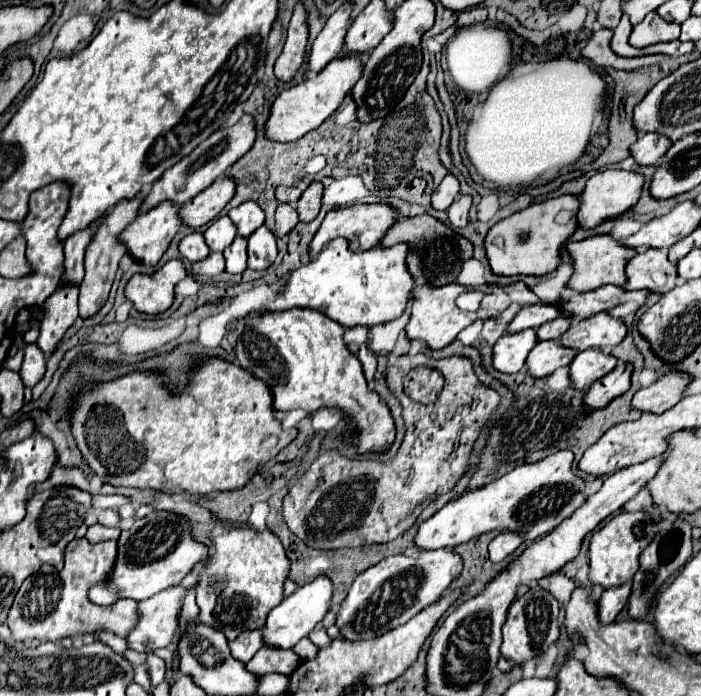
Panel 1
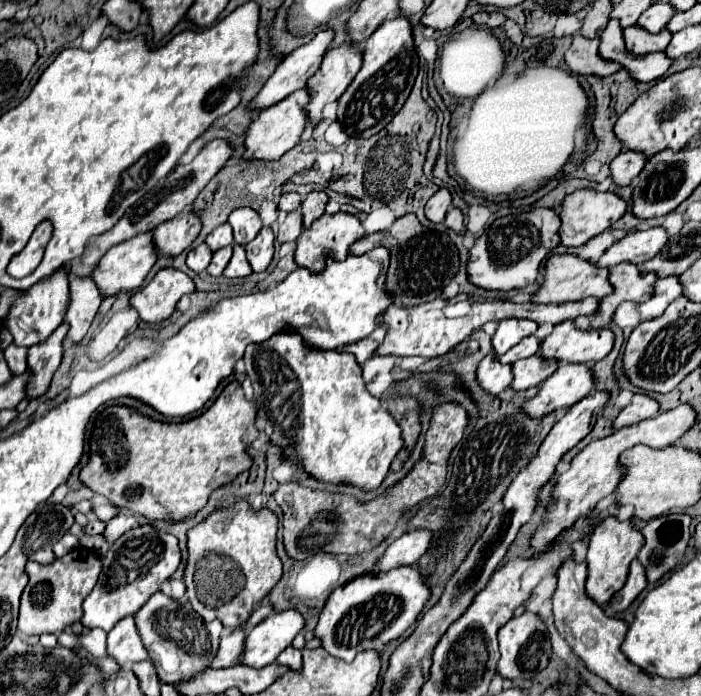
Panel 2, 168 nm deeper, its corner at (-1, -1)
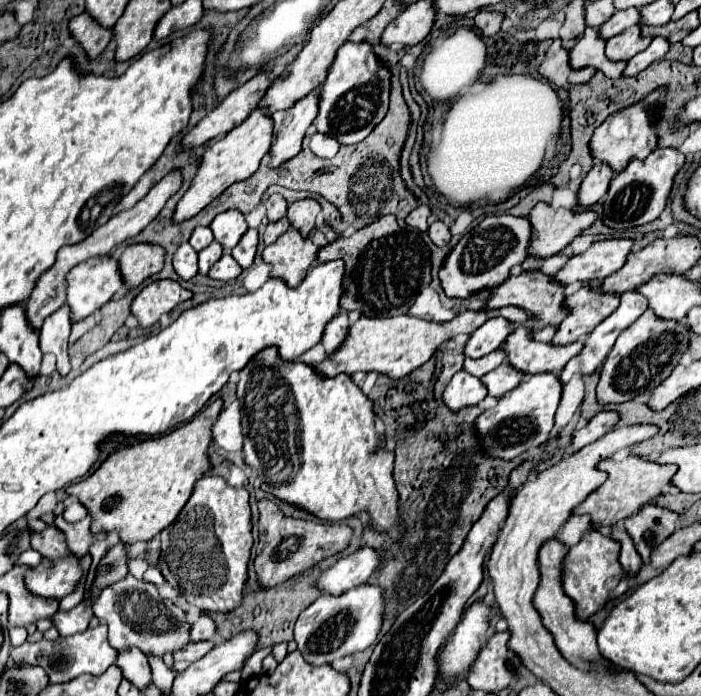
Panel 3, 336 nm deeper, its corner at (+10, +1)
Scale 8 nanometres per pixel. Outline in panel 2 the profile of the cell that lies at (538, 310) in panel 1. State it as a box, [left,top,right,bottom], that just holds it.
[492,318,538,356]

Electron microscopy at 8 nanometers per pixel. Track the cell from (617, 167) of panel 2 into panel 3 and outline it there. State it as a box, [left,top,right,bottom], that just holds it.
[579,162,615,208]

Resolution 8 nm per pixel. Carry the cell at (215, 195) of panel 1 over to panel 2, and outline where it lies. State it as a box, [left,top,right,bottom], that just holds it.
[152,212,200,258]

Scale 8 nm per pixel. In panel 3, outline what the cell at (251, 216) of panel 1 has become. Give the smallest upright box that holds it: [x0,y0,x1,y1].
[211,210,247,250]

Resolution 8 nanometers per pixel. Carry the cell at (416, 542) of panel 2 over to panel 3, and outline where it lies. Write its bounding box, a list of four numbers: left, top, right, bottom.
[317,548,381,594]

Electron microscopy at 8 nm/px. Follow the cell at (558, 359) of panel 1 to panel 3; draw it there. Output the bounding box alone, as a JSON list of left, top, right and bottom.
[481,362,525,396]

